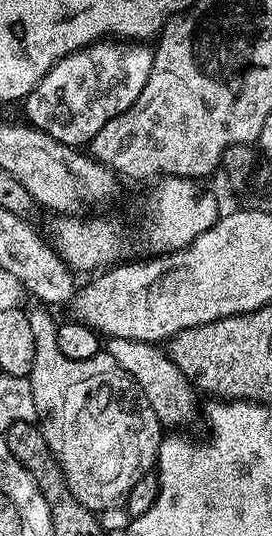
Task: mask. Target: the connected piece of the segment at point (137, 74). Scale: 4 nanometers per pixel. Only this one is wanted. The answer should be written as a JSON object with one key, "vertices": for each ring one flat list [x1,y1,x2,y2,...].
{"vertices":[[104,38,87,48,58,60,26,97,26,123,72,146,90,145,92,138,113,118,117,118,145,90,154,51,143,42,120,42]]}

